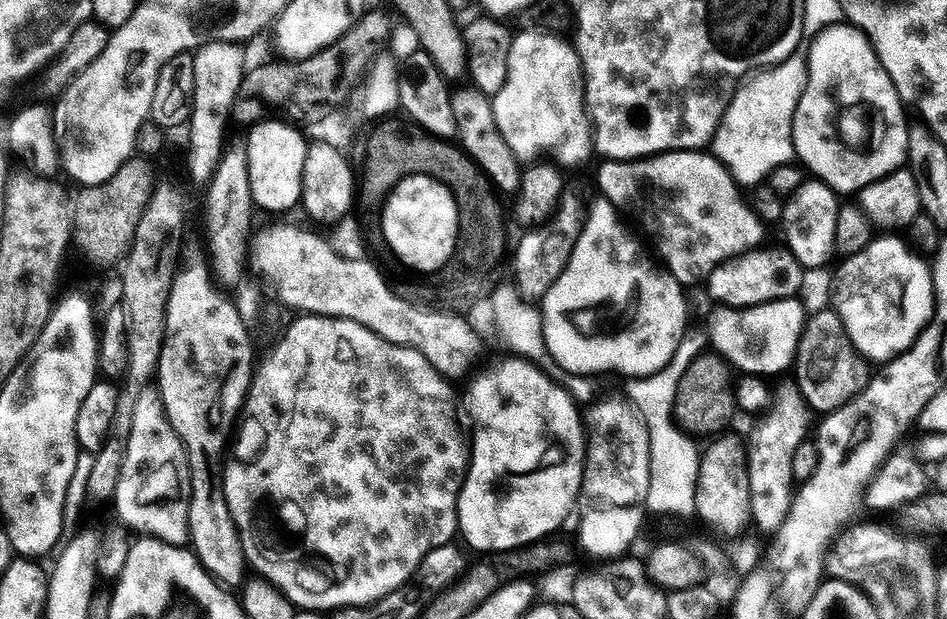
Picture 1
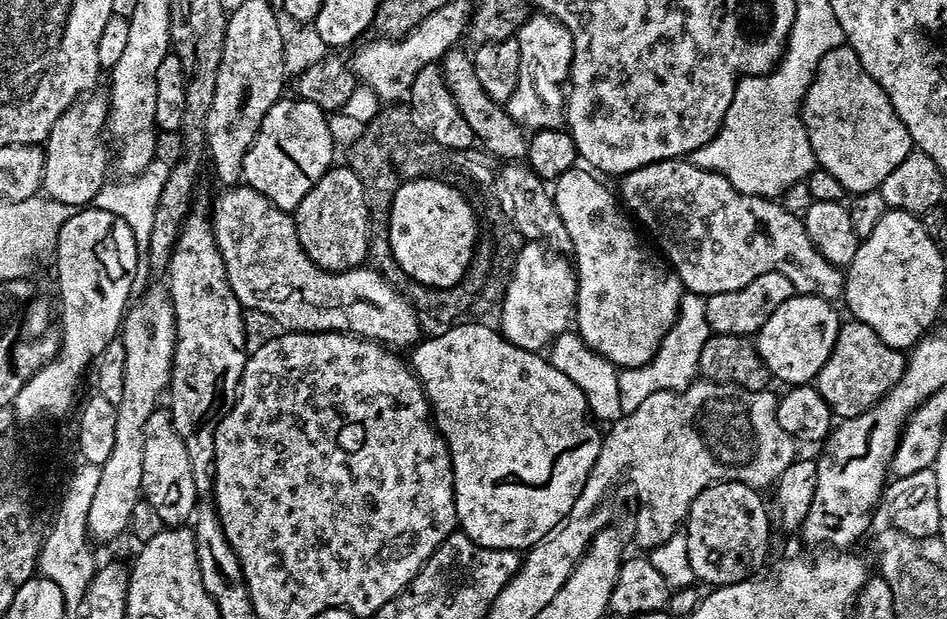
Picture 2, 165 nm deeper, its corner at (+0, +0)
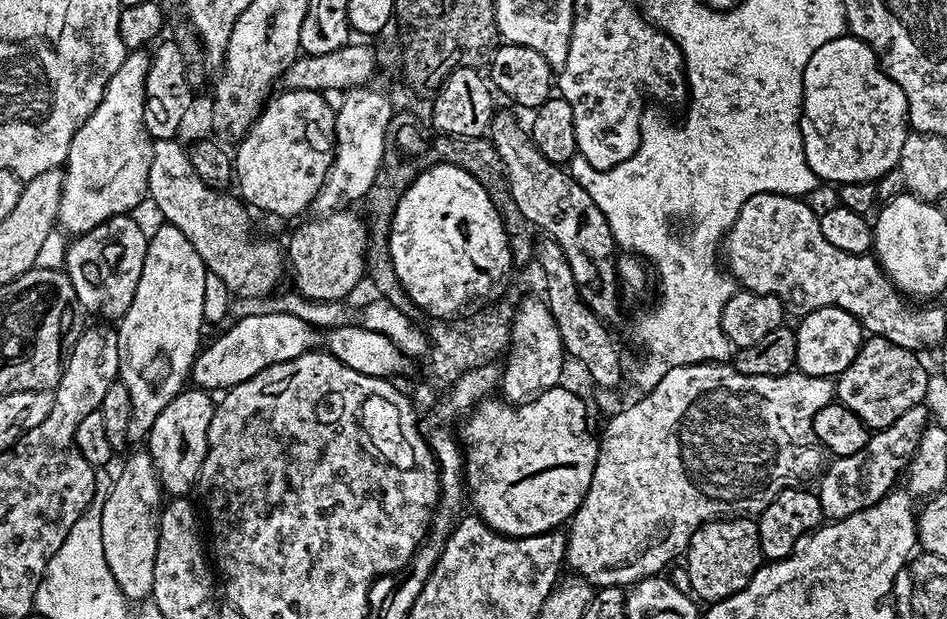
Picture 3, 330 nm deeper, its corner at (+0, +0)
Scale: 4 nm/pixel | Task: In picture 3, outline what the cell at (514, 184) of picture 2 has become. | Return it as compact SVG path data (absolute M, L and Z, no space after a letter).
M541 239L534 250L536 264L542 270L544 278L544 301L551 316L558 326L565 353L583 362L590 372L593 383L599 388L619 387L624 378L624 362L620 360L620 352L607 328L607 323L600 318L584 302L578 294L578 286L574 281L573 271L562 254L561 247L553 240Z

